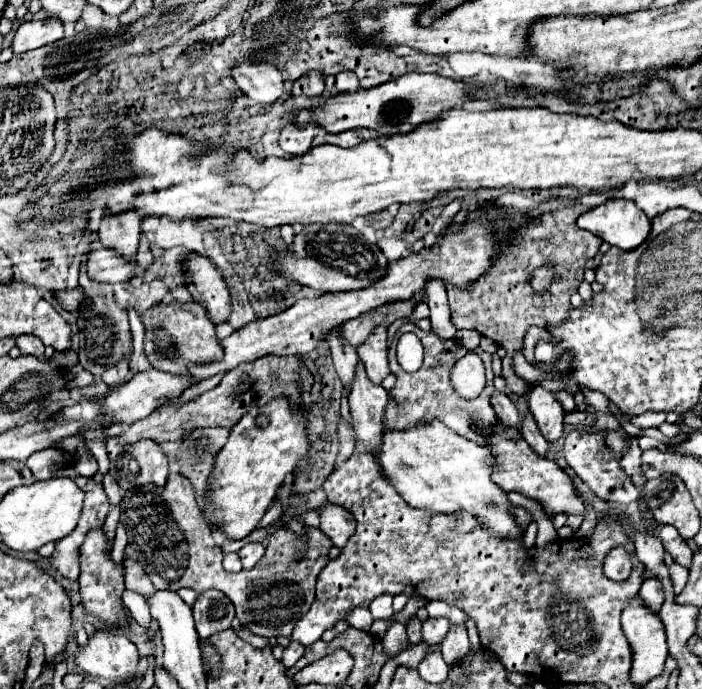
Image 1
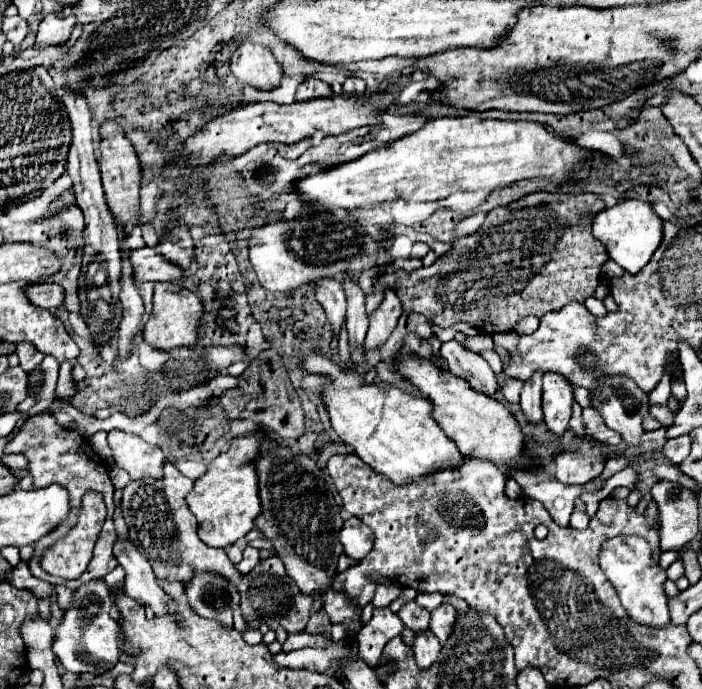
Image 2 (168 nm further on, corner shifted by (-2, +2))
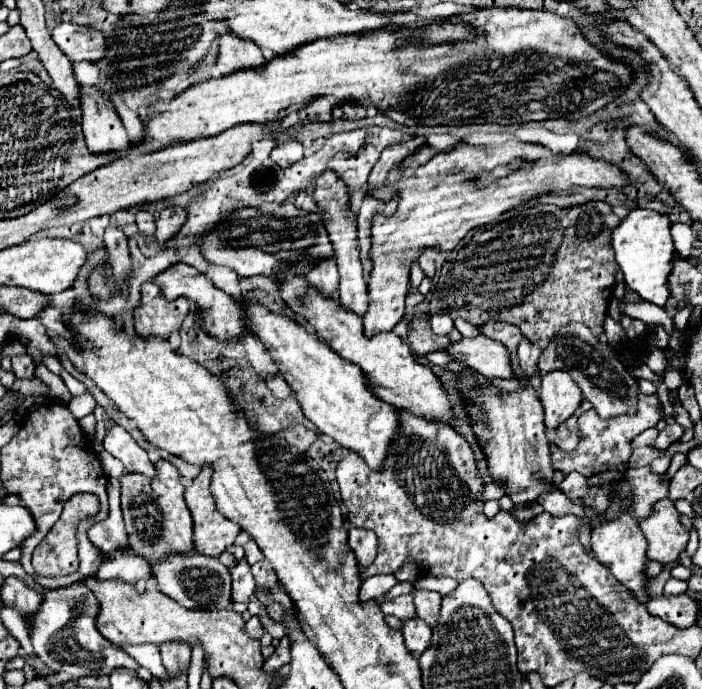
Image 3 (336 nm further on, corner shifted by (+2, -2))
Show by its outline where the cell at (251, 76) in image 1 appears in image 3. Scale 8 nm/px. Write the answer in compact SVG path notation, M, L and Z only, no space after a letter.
M226 33L222 35L218 47L218 71L222 75L228 75L238 69L266 69L266 59L252 41Z

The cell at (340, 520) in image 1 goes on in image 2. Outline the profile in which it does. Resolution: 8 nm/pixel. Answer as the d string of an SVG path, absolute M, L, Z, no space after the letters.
M352 517L344 523L344 529L340 531L340 541L348 557L362 559L366 557L366 553L370 553L370 547L374 547L374 533L360 519Z

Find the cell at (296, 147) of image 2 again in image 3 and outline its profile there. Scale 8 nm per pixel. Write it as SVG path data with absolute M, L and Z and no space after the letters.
M284 139L284 141L280 141L272 149L270 157L280 167L290 167L290 165L294 165L294 163L298 163L302 159L302 149L304 147L302 147L300 141L296 141L296 139Z

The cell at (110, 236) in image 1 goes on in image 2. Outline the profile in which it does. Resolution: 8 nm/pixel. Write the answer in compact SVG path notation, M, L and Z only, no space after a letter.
M104 121L100 127L100 173L102 173L102 183L108 199L108 207L114 215L116 221L124 223L124 231L130 233L138 225L138 191L142 183L142 169L138 155L130 143L130 139L124 133L124 127L120 127L116 121Z

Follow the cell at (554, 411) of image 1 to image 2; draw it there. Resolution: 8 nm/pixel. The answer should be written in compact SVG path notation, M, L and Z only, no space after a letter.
M544 373L542 409L544 421L552 433L562 435L568 429L572 403L574 403L572 385L566 383L566 377L562 377L560 373Z

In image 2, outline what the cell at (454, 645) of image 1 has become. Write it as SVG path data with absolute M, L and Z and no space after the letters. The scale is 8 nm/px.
M442 603L438 609L430 613L430 631L440 639L440 643L448 639L454 627L454 619L456 619L456 609L448 603Z

